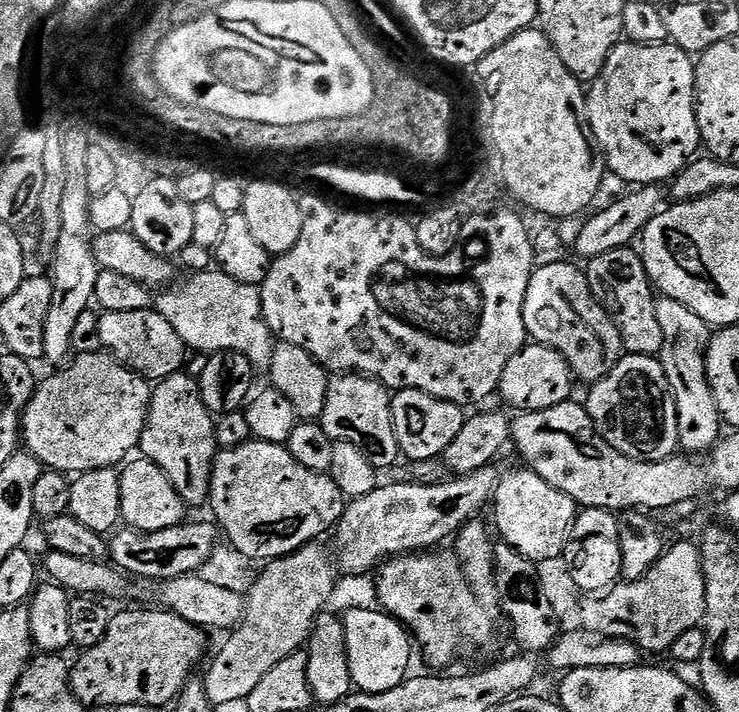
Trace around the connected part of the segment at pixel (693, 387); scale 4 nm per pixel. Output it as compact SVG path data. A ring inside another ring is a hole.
M660 296L656 302L658 326L662 326L662 350L659 354L662 370L666 370L666 382L672 387L674 406L678 414L678 438L680 448L688 454L707 454L721 439L722 421L718 402L714 402L712 387L708 381L706 358L708 342L713 329L690 306L682 306L669 296Z

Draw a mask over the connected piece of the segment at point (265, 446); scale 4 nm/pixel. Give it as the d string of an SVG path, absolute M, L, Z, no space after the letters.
M250 439L247 440L242 446L237 448L225 448L217 451L216 461L212 464L212 489L208 495L210 501L210 509L216 517L215 523L218 525L219 531L228 535L227 543L231 547L236 548L237 551L242 553L245 559L249 562L267 562L269 560L277 560L283 556L289 556L291 552L296 552L300 548L305 548L307 544L319 541L323 532L331 533L336 525L340 523L342 514L346 507L346 498L338 490L338 486L332 481L332 477L322 473L315 472L314 470L306 470L306 466L302 466L290 453L287 447L283 444L275 444L274 442L266 442L265 440Z

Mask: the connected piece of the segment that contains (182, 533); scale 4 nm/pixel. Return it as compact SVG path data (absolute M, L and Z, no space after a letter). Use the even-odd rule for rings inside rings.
M185 522L157 532L139 532L136 528L124 526L111 537L110 560L117 568L127 572L129 577L141 580L169 580L178 576L190 576L199 573L214 554L218 547L216 536L218 528L212 522Z

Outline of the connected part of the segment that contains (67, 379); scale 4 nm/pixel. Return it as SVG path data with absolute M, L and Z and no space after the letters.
M103 350L79 354L69 359L66 366L53 372L56 372L53 376L41 379L37 383L36 392L24 411L23 447L33 452L45 469L65 474L116 468L121 462L127 461L140 447L148 407L152 401L153 385Z

